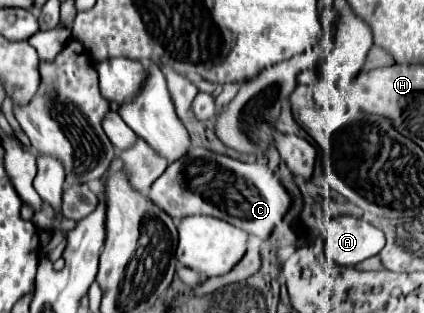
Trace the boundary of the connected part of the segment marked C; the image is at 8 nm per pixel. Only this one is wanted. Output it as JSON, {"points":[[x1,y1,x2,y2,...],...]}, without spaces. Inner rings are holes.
{"points":[[192,147,188,155,168,165,152,185,148,199,174,221,190,215,210,215,258,237,268,237,292,205,290,193,266,165,248,165,202,147]]}

